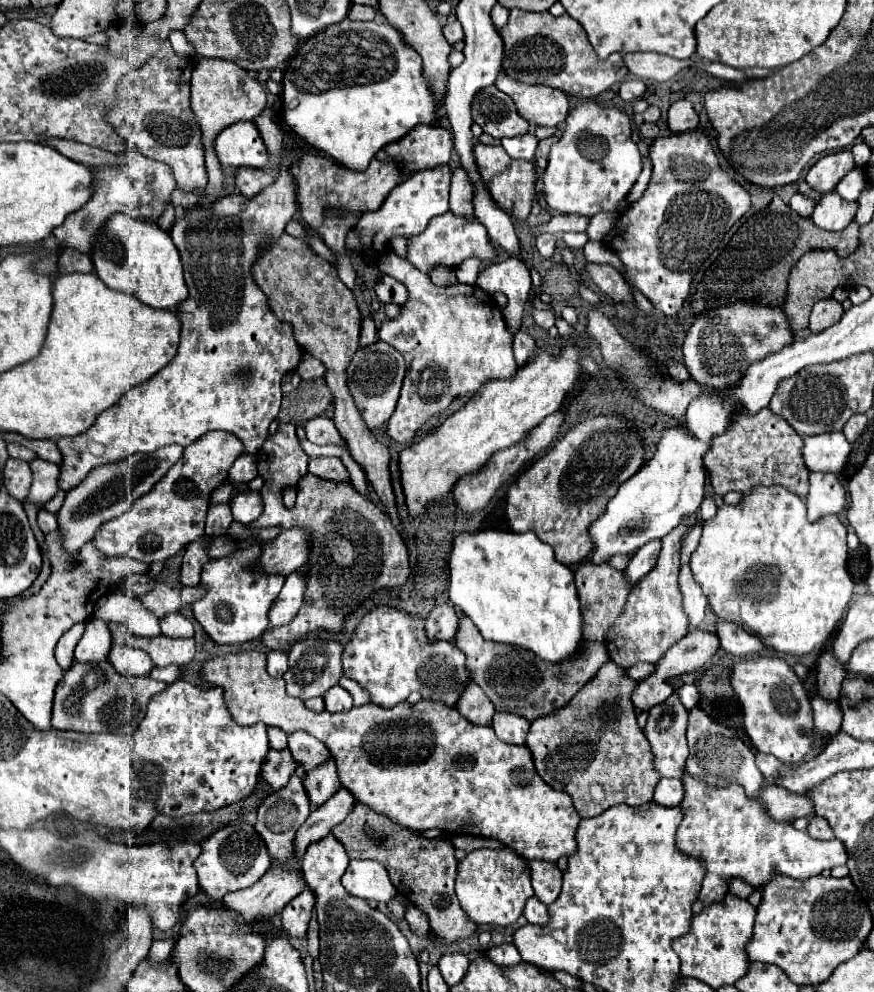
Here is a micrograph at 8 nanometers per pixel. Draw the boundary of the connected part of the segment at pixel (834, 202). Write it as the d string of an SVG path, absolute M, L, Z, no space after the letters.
M828 192L820 204L816 204L810 220L822 230L844 230L856 214L858 204L842 200L836 192Z

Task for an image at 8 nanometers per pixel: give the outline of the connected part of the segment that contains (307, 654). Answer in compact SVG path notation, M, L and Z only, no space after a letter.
M310 634L310 636L302 638L298 644L294 644L294 648L288 652L290 668L284 674L286 692L294 698L300 698L302 702L308 698L314 698L314 696L324 696L324 692L330 690L332 686L336 686L342 676L342 662L340 662L342 650L344 648L340 642L326 640L318 634Z

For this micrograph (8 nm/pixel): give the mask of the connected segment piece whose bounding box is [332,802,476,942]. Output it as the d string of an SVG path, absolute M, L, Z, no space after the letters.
M360 802L354 804L344 822L332 828L332 834L346 848L350 858L370 858L388 870L398 894L430 916L430 928L434 934L432 942L454 942L476 932L476 922L466 916L454 894L458 860L454 856L450 838L428 840L424 836L416 836L418 832L400 826L398 822Z

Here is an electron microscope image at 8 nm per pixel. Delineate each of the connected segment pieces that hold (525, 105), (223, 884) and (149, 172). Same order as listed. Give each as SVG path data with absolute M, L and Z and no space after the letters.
M504 74L498 76L496 88L506 92L522 118L532 126L560 126L568 116L568 98L562 90L550 90L550 86L522 86Z
M234 822L230 826L224 826L204 838L200 842L200 856L194 862L194 868L198 872L200 888L208 894L212 902L220 902L224 894L234 890L244 890L246 886L252 886L266 870L270 868L270 856L266 850L264 840L248 822Z
M134 148L124 150L122 154L128 158L128 162L124 166L96 168L96 184L94 184L96 192L90 198L90 202L86 202L78 212L70 214L64 220L64 224L54 230L54 236L56 236L60 246L88 252L96 230L108 220L108 216L112 216L116 212L130 214L136 220L156 222L160 218L166 204L170 202L172 190L176 188L176 180L170 174L170 166L156 162L156 160L150 160L150 158L142 156L140 152L136 152Z

